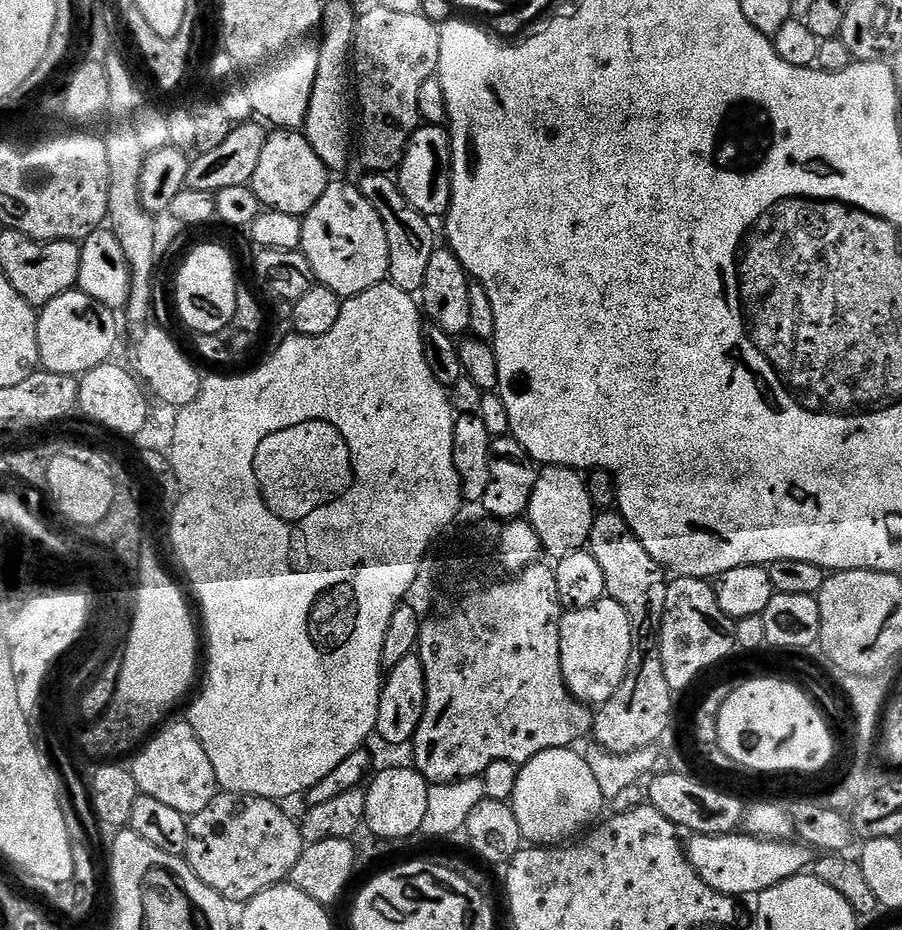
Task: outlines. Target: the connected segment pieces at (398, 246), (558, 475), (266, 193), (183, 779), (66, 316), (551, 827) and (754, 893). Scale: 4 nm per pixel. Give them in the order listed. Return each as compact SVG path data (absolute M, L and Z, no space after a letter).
M369 172L361 175L358 187L362 198L378 210L378 218L382 218L382 226L386 226L386 242L390 246L390 266L387 283L398 286L398 290L419 293L426 282L426 266L430 262L430 254L438 247L436 236L432 233L429 217L418 214L410 202L400 193L400 186L391 175L383 172Z
M544 466L537 471L534 494L530 498L526 520L532 523L532 528L540 539L539 547L547 555L549 552L552 558L559 558L581 551L587 545L593 515L588 485L577 469Z
M272 130L264 137L262 154L252 175L250 187L265 209L273 208L282 214L294 214L303 218L318 198L328 189L328 167L314 154L314 146L300 130Z
M187 722L170 724L161 727L131 757L130 771L140 795L154 798L178 810L178 814L185 818L191 818L194 814L202 814L202 810L206 810L206 806L210 806L218 794L214 766L210 766L210 757L206 755L206 750L202 750L202 742L198 742Z
M85 292L58 294L58 298L39 309L36 317L39 367L46 372L79 378L98 365L109 363L116 348L116 316L113 309L94 302Z
M555 748L522 765L510 803L518 818L521 837L529 845L560 846L601 819L606 797L583 755L579 756L572 748Z
M733 834L730 836L691 835L685 845L685 854L692 869L715 892L724 896L759 897L761 892L778 886L792 876L801 875L813 863L813 849L799 842L765 840L751 834Z

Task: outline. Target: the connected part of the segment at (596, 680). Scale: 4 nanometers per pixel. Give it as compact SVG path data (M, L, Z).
M607 598L594 602L594 606L586 606L586 610L568 610L560 618L560 665L564 681L569 693L589 706L605 704L622 686L622 678L626 678L626 662L630 662L632 649L632 627L630 614L618 606L618 602Z

